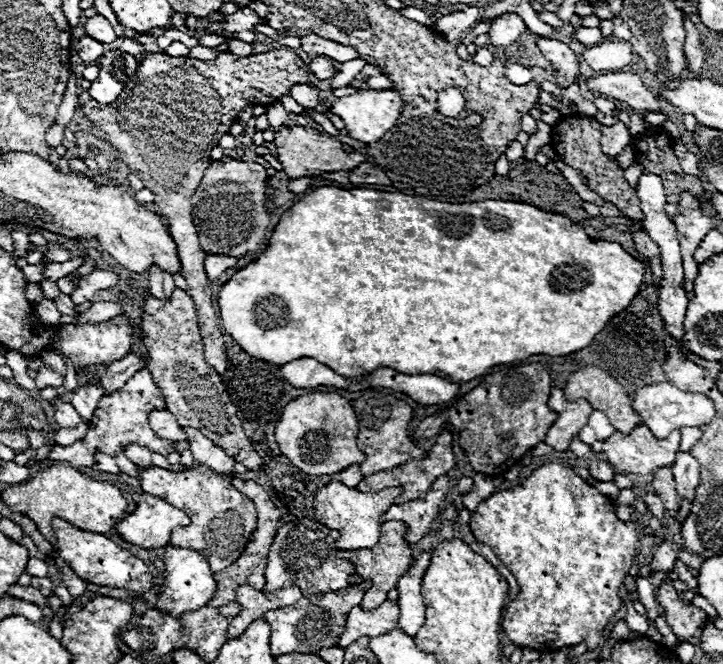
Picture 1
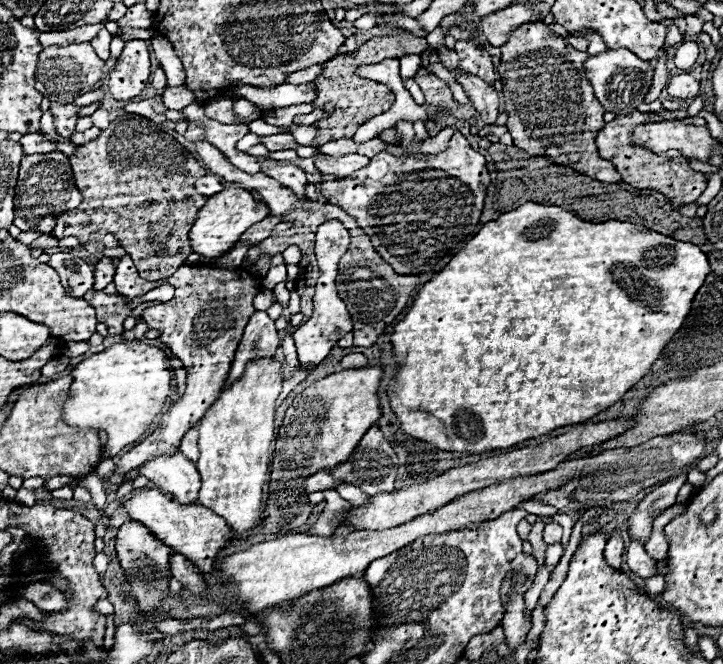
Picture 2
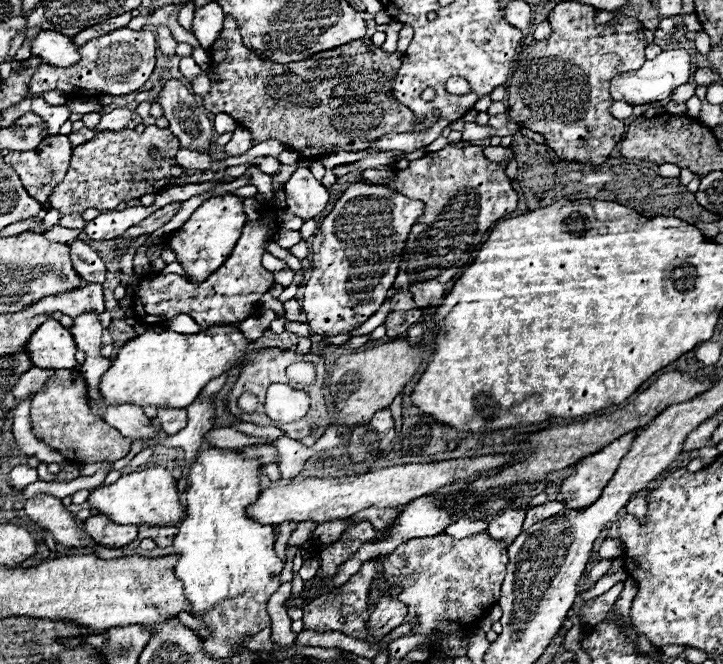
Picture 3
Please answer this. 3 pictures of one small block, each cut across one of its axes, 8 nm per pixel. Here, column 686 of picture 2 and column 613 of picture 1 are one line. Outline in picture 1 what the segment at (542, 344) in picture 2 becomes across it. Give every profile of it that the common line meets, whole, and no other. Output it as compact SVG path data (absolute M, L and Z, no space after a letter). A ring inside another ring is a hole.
M320 186L308 194L302 194L300 200L280 216L268 240L268 246L258 256L258 260L240 268L222 286L218 294L218 308L220 308L222 326L240 344L240 348L252 358L272 362L272 364L282 364L280 372L284 374L286 382L292 382L292 386L300 386L300 388L334 386L334 388L350 390L350 392L364 390L370 386L382 386L382 388L392 388L396 392L408 394L418 404L430 406L430 404L450 402L458 394L458 382L466 382L466 380L482 376L488 368L496 364L524 360L532 354L566 356L570 352L582 350L610 322L610 318L618 314L620 310L624 310L630 304L630 300L640 292L644 272L646 272L644 264L632 258L626 250L622 250L620 244L596 242L582 230L582 226L570 222L568 218L560 214L544 212L532 204L510 202L510 200L482 200L482 202L470 202L470 204L466 202L450 204L450 202L438 202L426 196L406 196L402 192L382 192L382 190L364 188L364 186L352 188L352 190L342 190L336 186Z

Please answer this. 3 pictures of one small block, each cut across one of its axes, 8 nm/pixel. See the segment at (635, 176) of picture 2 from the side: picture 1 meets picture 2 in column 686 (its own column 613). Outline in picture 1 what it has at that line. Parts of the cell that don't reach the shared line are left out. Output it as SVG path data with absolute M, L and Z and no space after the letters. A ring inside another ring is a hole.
M562 116L558 120L558 124L552 126L552 148L564 164L568 164L570 168L574 168L576 172L580 172L588 178L588 188L592 192L596 192L604 200L612 202L618 210L622 210L622 216L642 220L642 210L640 210L640 202L638 202L638 196L636 196L636 188L628 186L628 182L622 176L624 170L620 170L616 166L614 158L612 160L604 158L604 154L600 150L602 134L598 127L599 124L594 118Z

